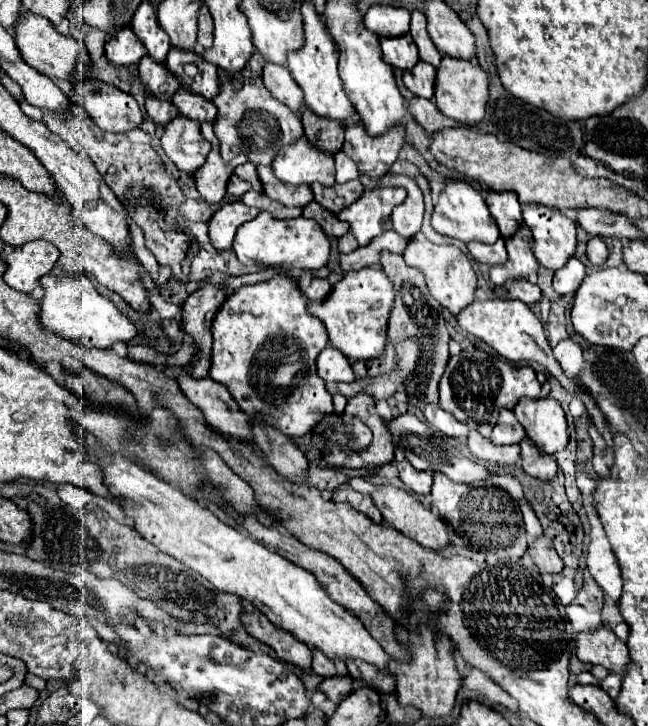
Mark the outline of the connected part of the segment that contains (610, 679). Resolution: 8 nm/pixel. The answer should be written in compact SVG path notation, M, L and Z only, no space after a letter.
M606 676L604 680L602 680L602 684L600 684L600 688L610 696L610 698L616 698L618 696L618 692L620 692L620 684L622 684L622 680L618 678L618 676Z

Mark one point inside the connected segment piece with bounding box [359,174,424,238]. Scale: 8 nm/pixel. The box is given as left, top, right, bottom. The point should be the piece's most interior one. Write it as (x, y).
(407, 217)

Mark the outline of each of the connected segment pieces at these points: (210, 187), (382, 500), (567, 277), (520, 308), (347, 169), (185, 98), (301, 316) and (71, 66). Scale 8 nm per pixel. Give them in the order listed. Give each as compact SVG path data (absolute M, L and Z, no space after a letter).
M202 124L202 136L212 144L206 164L194 174L196 190L208 204L220 204L226 196L226 184L236 166L246 162L246 154L238 154L230 162L222 162L218 152L218 138L212 132L212 124Z
M382 484L376 486L376 490L372 492L372 500L376 504L376 508L382 512L386 524L390 524L392 528L396 528L398 532L402 532L404 536L416 540L420 546L430 548L430 550L440 550L444 546L448 546L448 526L442 518L438 518L434 512L426 510L414 496L410 496L406 490Z
M570 258L566 262L566 266L556 272L556 276L554 276L554 290L560 296L570 296L570 294L574 294L580 288L584 276L586 276L586 266L580 260Z
M500 298L486 300L486 302L476 300L476 302L472 302L470 306L466 306L466 308L456 316L456 320L458 320L458 324L460 324L462 330L466 330L466 332L470 332L472 336L484 340L490 348L494 348L494 350L496 350L500 356L504 356L506 360L510 360L510 362L520 362L520 360L526 360L526 362L536 360L536 362L540 362L548 372L552 372L552 374L560 380L560 384L562 384L566 390L570 390L572 394L576 394L578 398L584 400L584 404L586 404L586 408L588 408L588 414L590 414L590 418L594 420L596 428L598 428L602 434L608 430L608 422L606 422L604 414L600 412L598 404L590 398L588 390L576 386L576 384L562 372L558 360L552 356L552 350L550 350L550 344L548 344L546 336L544 336L544 326L542 326L542 322L538 320L538 316L530 310L530 306L522 304L520 300L500 300Z
M336 152L334 162L336 162L336 182L338 182L338 184L344 184L344 182L348 182L348 180L358 178L358 168L356 168L356 164L354 164L344 152Z
M178 90L172 98L172 104L178 108L178 112L190 120L196 122L214 122L216 120L216 106L210 100L204 100L202 96L196 96L194 92Z
M286 276L242 286L224 300L224 288L204 286L184 302L182 332L190 336L196 346L196 360L186 366L186 372L196 378L206 378L210 368L210 378L232 392L242 412L272 424L272 428L284 432L288 438L300 438L312 432L316 424L334 410L332 394L316 372L316 356L328 346L324 324L308 312L306 298Z
M24 10L24 16L20 16L20 24L16 24L14 32L16 32L14 40L22 54L22 60L28 62L38 72L46 74L48 78L68 80L68 76L72 76L72 72L80 64L80 54L82 54L82 64L90 64L90 58L88 58L84 46L80 42L76 42L74 38L62 36L60 32L56 32L56 28L50 24L50 20L44 20L42 16L32 16L32 12Z

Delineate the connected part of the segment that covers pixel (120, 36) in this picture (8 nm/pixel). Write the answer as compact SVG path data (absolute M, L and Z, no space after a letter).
M124 28L124 32L114 34L106 42L104 52L106 58L118 68L134 68L146 56L144 44L140 44L140 40L134 36L130 28Z

